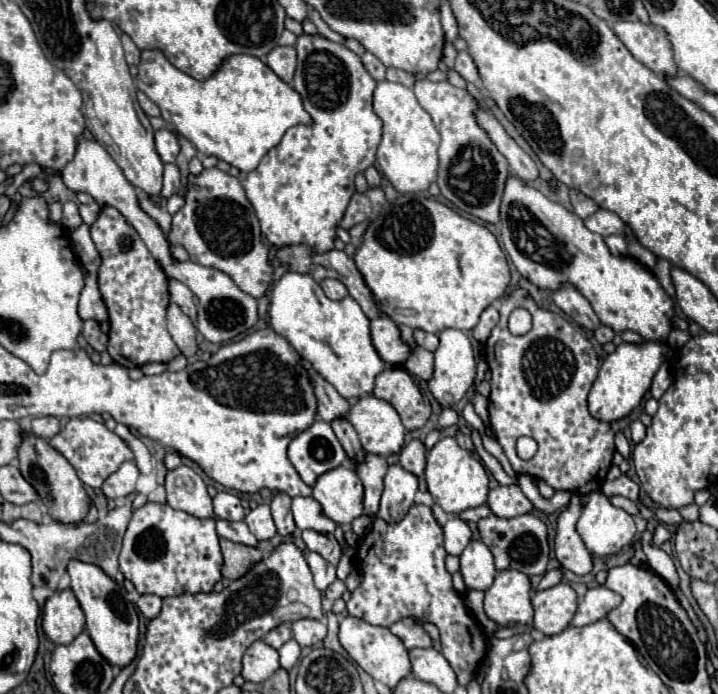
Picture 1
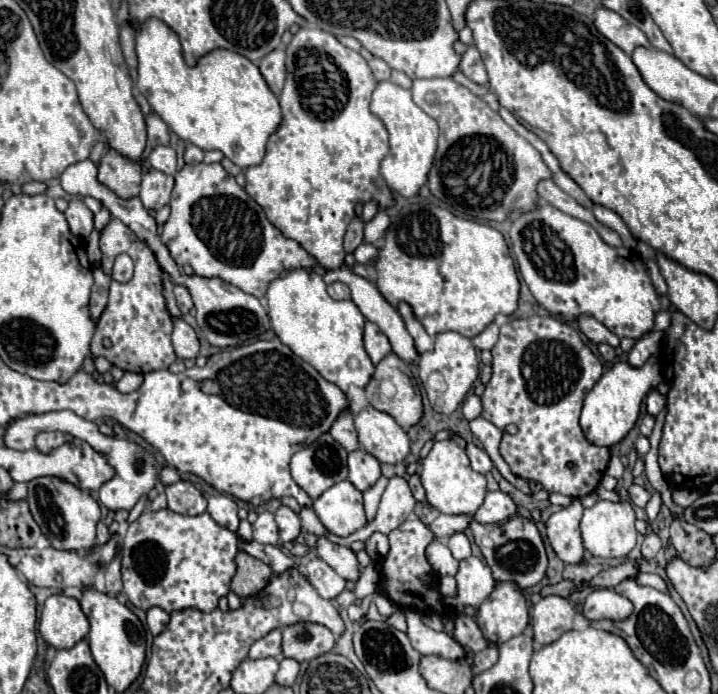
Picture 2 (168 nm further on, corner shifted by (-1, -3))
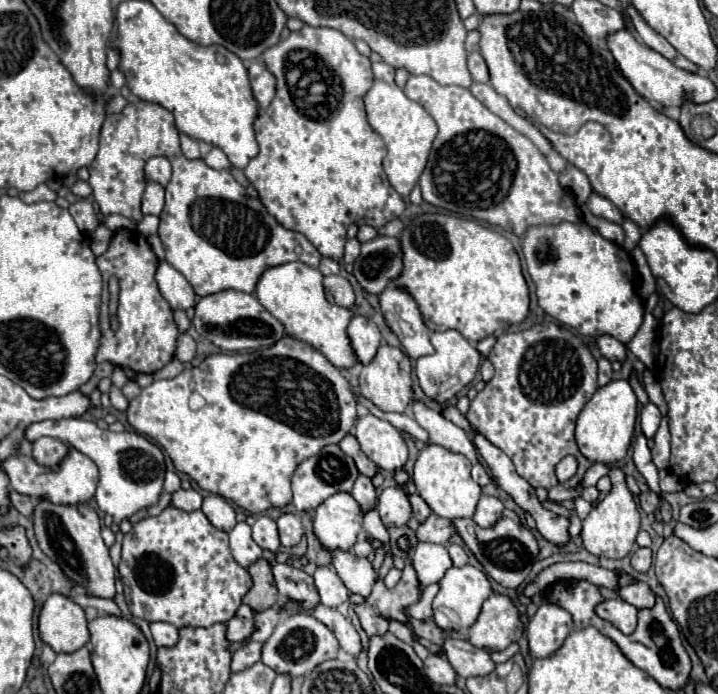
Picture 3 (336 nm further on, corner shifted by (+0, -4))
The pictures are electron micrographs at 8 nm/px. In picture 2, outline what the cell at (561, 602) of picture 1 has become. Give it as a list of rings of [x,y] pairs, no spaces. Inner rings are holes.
[[[545,596],[533,604],[531,624],[535,630],[535,642],[551,644],[561,634],[573,628],[575,606],[563,596]]]

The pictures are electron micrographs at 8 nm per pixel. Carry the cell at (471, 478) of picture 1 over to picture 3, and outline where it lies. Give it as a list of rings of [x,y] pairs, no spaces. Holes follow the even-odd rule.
[[[426,445],[414,465],[414,485],[420,497],[428,503],[428,507],[446,519],[472,517],[476,511],[476,503],[480,499],[480,485],[470,477],[470,461],[464,455],[452,453],[440,445]]]

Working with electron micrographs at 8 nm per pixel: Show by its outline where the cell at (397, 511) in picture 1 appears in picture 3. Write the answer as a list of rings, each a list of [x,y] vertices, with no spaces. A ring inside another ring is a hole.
[[[398,487],[384,489],[380,493],[380,499],[378,499],[376,507],[378,507],[382,523],[386,527],[390,527],[390,525],[402,527],[412,517],[412,507],[410,507],[408,495],[402,489],[398,489]]]

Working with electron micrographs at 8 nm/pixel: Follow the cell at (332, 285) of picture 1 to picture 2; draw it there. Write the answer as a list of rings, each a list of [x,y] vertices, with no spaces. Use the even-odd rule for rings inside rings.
[[[341,282],[329,284],[329,286],[327,286],[327,292],[329,292],[329,296],[331,296],[333,300],[349,300],[349,298],[351,298],[349,288],[347,288],[345,284],[341,284]]]

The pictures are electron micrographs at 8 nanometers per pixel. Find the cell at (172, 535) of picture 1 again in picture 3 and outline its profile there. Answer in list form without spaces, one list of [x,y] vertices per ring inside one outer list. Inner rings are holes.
[[[168,507],[158,517],[146,517],[136,523],[132,531],[124,535],[122,561],[118,565],[118,571],[124,585],[128,609],[134,617],[140,617],[148,623],[164,621],[178,629],[226,623],[234,617],[236,609],[242,605],[242,597],[252,587],[250,573],[240,567],[230,553],[228,533],[212,527],[200,509],[188,513],[176,507]]]

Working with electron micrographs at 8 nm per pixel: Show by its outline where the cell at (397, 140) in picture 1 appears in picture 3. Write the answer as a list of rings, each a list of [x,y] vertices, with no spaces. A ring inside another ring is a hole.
[[[374,81],[374,85],[364,95],[364,105],[366,105],[370,127],[378,135],[382,135],[388,147],[388,155],[384,159],[386,177],[402,197],[408,197],[412,187],[418,183],[420,173],[424,171],[432,141],[438,133],[436,123],[426,113],[426,109],[420,107],[416,101],[408,99],[398,85],[388,85],[384,81]]]

